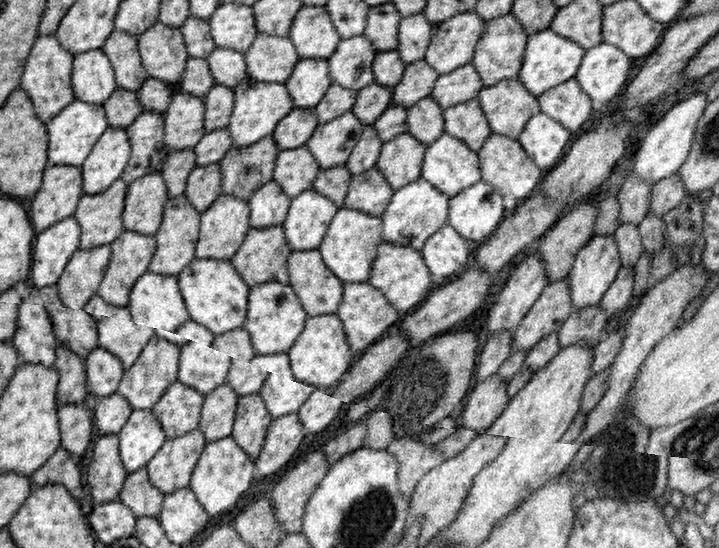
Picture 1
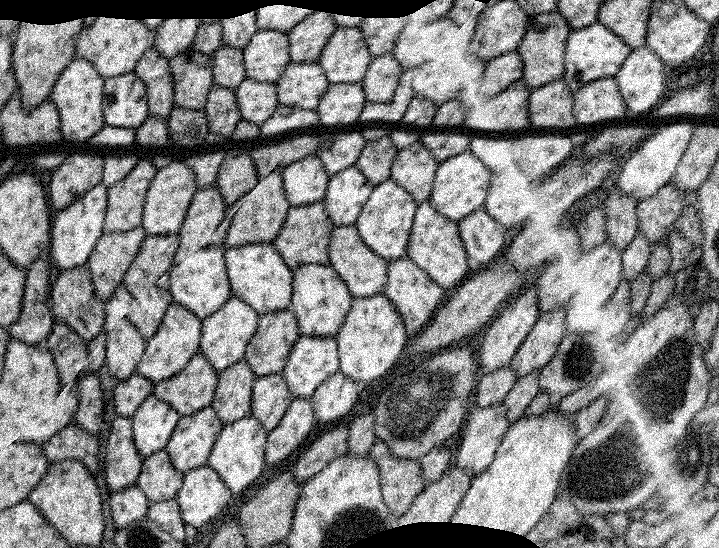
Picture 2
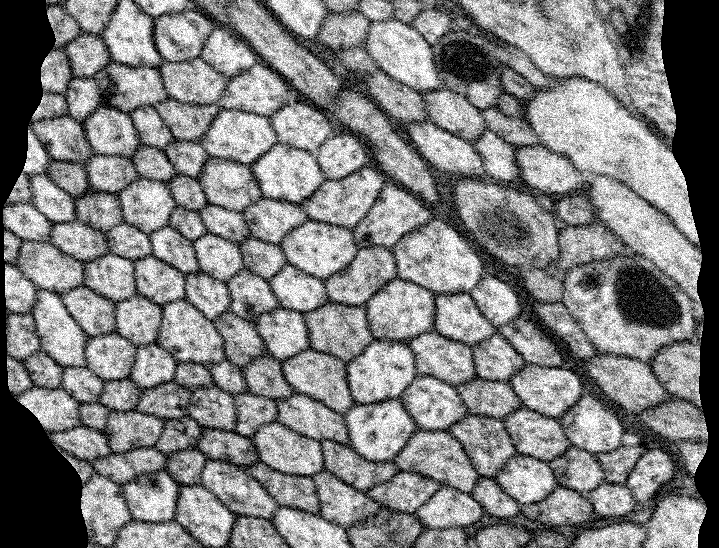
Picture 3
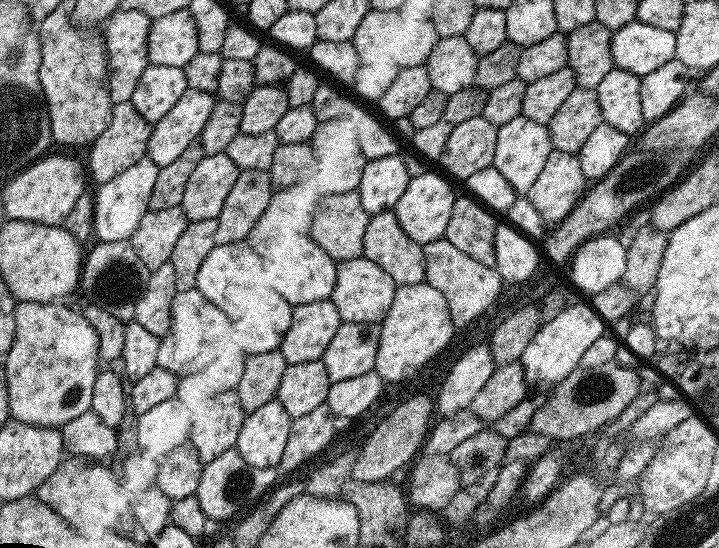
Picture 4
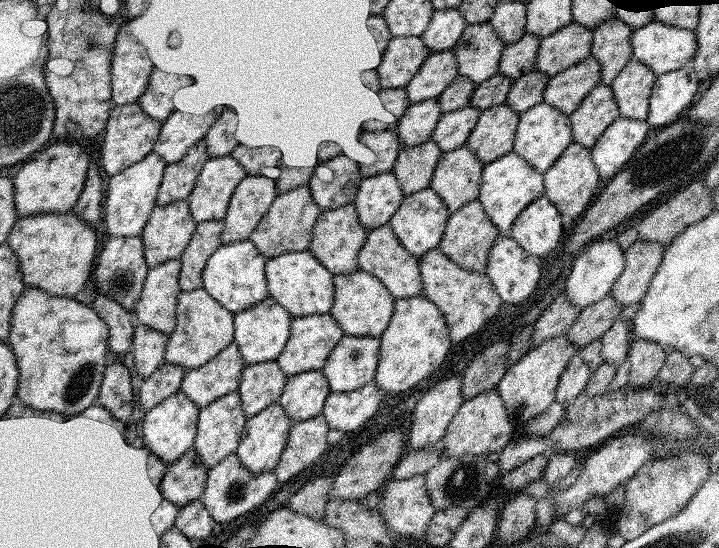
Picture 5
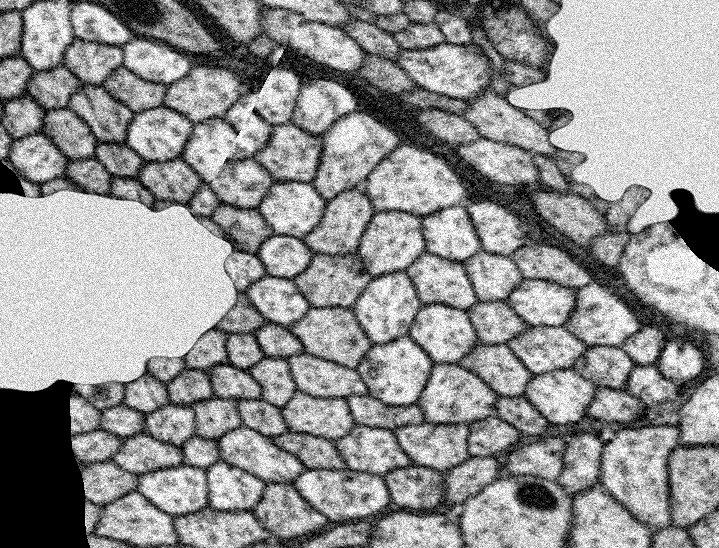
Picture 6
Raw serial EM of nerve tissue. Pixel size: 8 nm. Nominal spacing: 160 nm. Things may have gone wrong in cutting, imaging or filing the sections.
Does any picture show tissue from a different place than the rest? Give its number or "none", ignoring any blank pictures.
none

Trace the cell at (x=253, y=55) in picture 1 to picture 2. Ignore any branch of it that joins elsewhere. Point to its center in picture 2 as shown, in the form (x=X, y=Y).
(x=304, y=85)

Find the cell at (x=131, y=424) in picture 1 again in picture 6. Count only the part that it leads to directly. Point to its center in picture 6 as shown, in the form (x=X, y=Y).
(x=563, y=396)

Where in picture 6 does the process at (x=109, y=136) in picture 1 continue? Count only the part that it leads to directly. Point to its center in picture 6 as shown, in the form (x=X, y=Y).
(x=257, y=453)

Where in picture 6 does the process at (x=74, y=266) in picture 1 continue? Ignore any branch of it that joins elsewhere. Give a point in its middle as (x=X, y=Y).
(x=367, y=448)

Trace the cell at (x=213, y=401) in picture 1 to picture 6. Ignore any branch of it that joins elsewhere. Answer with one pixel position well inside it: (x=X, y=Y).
(x=495, y=322)

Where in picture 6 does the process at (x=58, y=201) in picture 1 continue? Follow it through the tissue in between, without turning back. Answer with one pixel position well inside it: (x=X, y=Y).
(x=283, y=511)

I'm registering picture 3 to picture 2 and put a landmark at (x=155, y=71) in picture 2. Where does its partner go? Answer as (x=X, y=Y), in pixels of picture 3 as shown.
(x=129, y=480)

